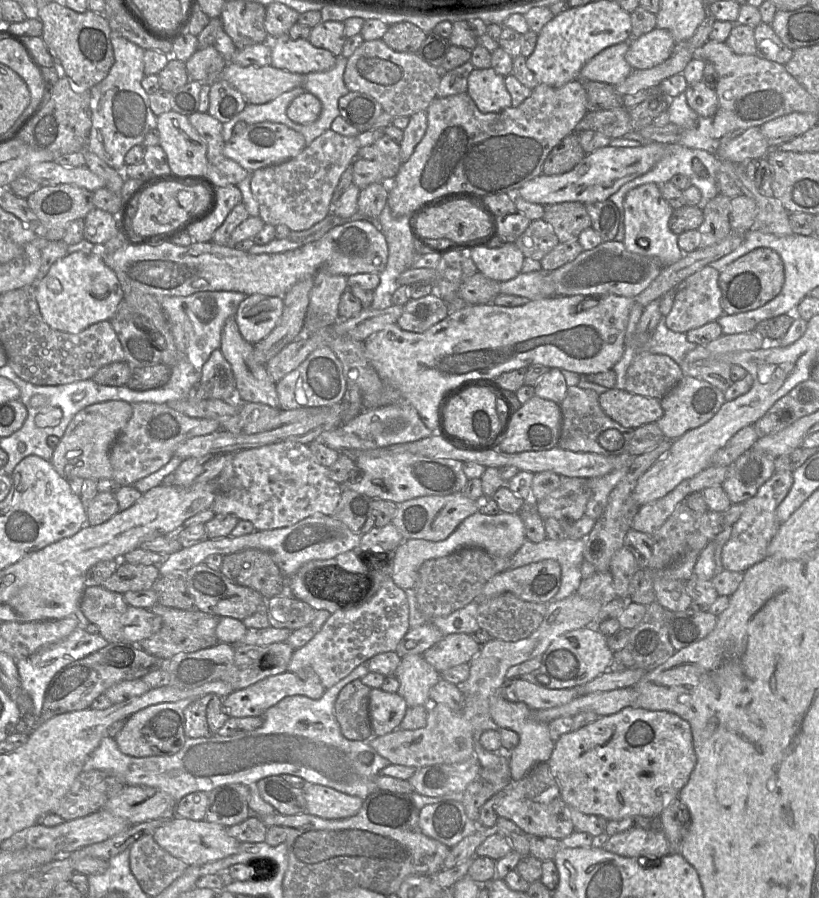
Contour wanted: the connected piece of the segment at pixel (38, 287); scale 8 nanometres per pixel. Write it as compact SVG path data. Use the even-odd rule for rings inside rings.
M71 251L55 262L44 278L35 281L36 300L43 320L52 328L79 333L92 324L110 321L123 300L123 289L114 271L97 252Z

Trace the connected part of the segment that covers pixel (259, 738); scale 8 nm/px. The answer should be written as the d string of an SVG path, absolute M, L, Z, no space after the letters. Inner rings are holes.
M366 664L356 667L348 676L326 689L320 699L302 695L283 698L263 714L263 724L255 730L244 731L233 736L218 734L209 737L187 738L185 744L175 754L164 756L134 757L122 753L114 738L104 737L98 747L87 758L83 770L103 770L118 778L125 786L143 785L163 791L178 802L193 792L210 792L216 787L227 784L243 784L248 787L268 776L290 774L301 777L309 784L319 784L342 793L365 799L378 790L375 778L380 771L391 764L382 757L368 742L347 739L341 732L335 717L334 706L339 692L348 683L361 679L369 671Z

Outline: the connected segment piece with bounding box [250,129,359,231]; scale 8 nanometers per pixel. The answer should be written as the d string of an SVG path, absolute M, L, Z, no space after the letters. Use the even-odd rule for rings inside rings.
M327 130L296 157L250 173L251 191L265 224L285 225L291 231L309 229L330 213L334 191L342 174L354 162L359 145L356 137Z

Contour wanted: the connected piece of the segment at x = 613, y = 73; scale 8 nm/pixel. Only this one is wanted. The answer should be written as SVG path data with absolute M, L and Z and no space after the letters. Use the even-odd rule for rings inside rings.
M629 42L610 46L589 60L579 73L582 82L601 82L617 86L633 71L625 59Z

